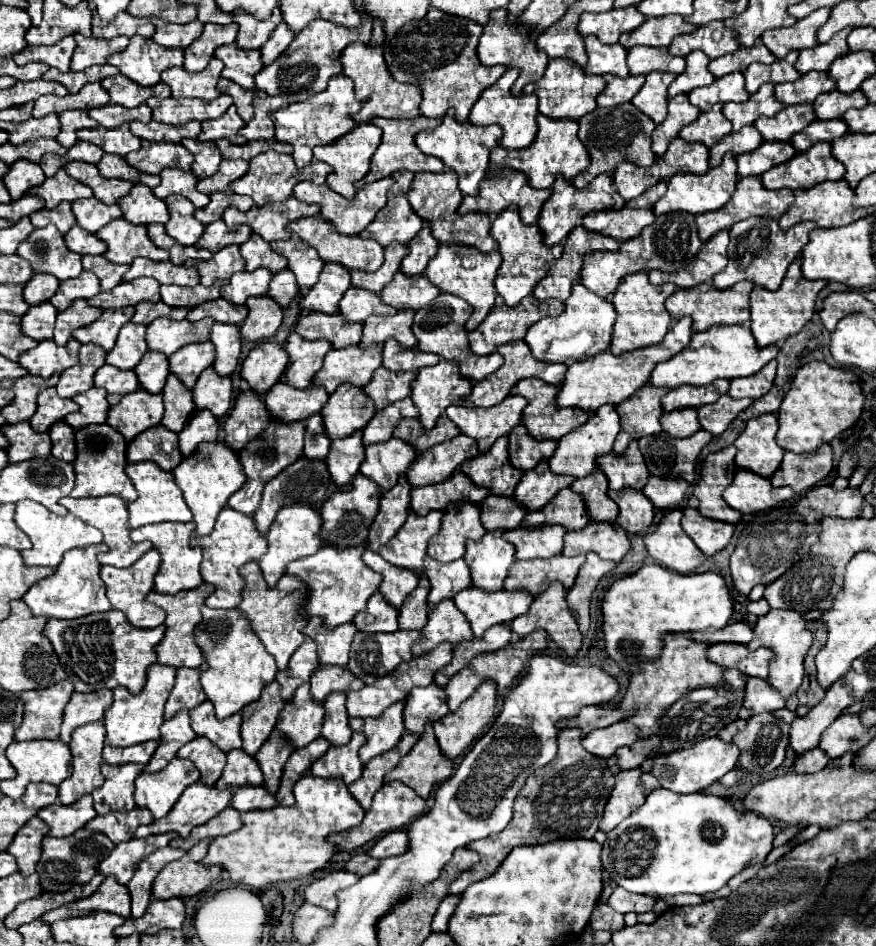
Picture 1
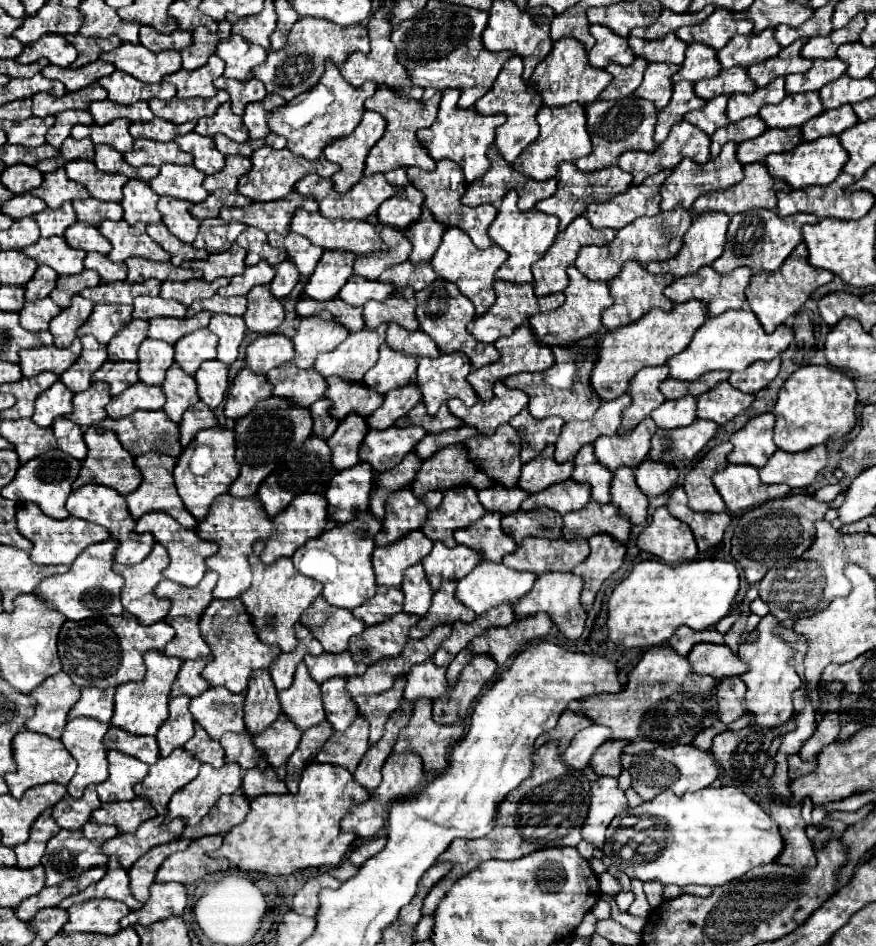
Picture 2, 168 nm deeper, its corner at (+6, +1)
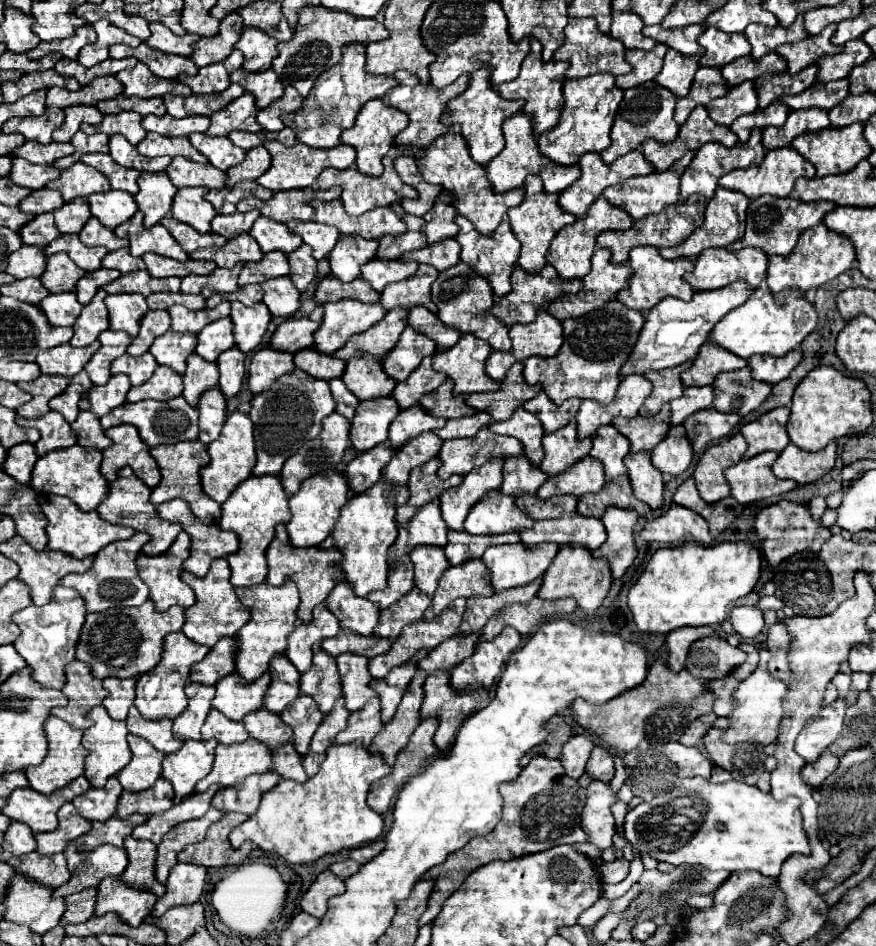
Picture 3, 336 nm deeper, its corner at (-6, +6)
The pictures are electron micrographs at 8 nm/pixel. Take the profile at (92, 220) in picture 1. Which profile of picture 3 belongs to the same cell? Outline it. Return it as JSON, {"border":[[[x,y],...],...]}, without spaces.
{"border":[[[108,190],[108,192],[100,192],[100,194],[92,194],[88,198],[88,202],[90,202],[92,216],[96,216],[110,230],[124,224],[138,210],[134,196],[128,192],[120,192],[120,190]]]}

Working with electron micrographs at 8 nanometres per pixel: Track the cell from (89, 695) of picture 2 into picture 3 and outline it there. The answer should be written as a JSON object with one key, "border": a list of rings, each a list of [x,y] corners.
{"border":[[[106,678],[104,688],[110,692],[108,698],[104,698],[102,706],[108,710],[108,714],[114,720],[126,720],[128,708],[134,704],[134,688],[136,688],[136,678]]]}

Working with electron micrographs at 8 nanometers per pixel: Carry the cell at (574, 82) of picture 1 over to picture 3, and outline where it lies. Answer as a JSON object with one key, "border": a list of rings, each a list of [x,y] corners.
{"border":[[[570,18],[564,28],[564,44],[554,52],[554,60],[570,60],[570,68],[566,72],[568,78],[586,78],[598,72],[620,76],[630,70],[630,64],[624,58],[624,44],[610,34],[600,34],[594,18]]]}

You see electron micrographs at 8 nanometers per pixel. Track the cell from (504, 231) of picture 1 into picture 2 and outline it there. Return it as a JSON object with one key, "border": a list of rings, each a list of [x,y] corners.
{"border":[[[508,191],[508,195],[502,199],[500,207],[498,207],[498,215],[492,221],[488,235],[492,239],[492,243],[496,243],[498,247],[502,247],[508,253],[508,259],[504,261],[504,265],[496,271],[496,279],[500,281],[508,281],[508,283],[532,283],[532,263],[536,263],[540,257],[544,257],[544,253],[552,247],[554,237],[558,233],[558,219],[554,215],[546,215],[540,211],[518,211],[516,207],[518,195],[516,191]]]}

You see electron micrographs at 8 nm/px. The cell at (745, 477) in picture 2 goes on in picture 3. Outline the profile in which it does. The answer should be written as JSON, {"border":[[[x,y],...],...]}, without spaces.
{"border":[[[764,452],[750,460],[740,460],[732,468],[724,470],[724,478],[730,484],[730,494],[740,504],[766,500],[794,490],[798,484],[792,480],[780,480],[772,474],[772,464],[780,454]]]}

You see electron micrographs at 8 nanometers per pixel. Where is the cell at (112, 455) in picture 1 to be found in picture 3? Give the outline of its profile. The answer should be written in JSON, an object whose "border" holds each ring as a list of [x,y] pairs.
{"border":[[[120,424],[106,430],[112,446],[106,448],[102,460],[102,474],[108,482],[118,476],[118,470],[130,466],[138,478],[142,478],[150,488],[158,486],[160,470],[156,460],[150,456],[150,448],[142,442],[138,430],[132,424]]]}

